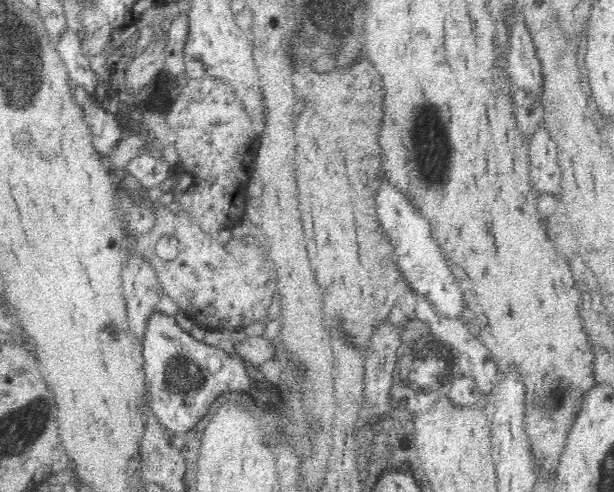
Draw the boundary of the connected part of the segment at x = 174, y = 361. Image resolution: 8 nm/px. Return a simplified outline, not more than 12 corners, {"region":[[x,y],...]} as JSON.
{"region":[[159,310],[142,341],[146,405],[190,432],[217,397],[250,394],[242,357]]}

